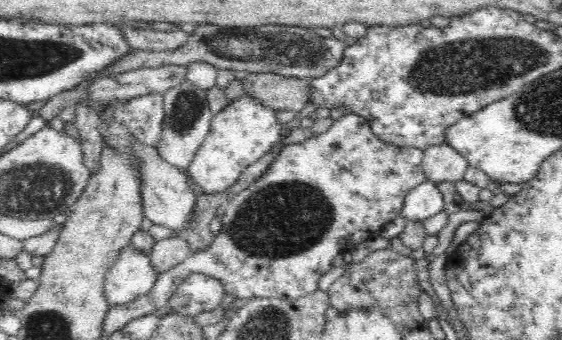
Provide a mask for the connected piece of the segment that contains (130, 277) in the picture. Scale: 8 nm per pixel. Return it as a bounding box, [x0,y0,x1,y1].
[104,247,157,308]

